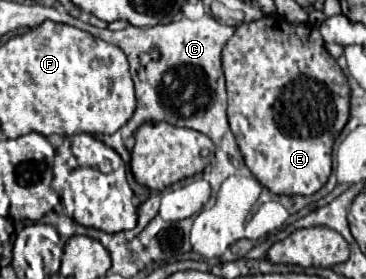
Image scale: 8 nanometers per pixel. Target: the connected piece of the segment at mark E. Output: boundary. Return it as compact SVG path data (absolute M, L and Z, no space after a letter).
M265 16L257 22L249 22L249 24L241 24L237 26L233 38L227 42L227 46L223 48L223 70L225 70L225 80L227 80L227 94L229 94L229 124L231 130L237 138L239 150L243 154L243 160L247 164L247 168L253 172L253 176L259 180L259 184L267 190L271 190L273 194L285 194L285 196L311 196L315 194L329 178L331 174L331 152L333 152L333 142L339 136L339 132L343 130L343 126L349 120L349 84L347 78L343 76L339 64L335 62L335 58L329 56L329 52L323 46L323 38L319 34L319 28L313 24L291 24L285 18L279 16Z

